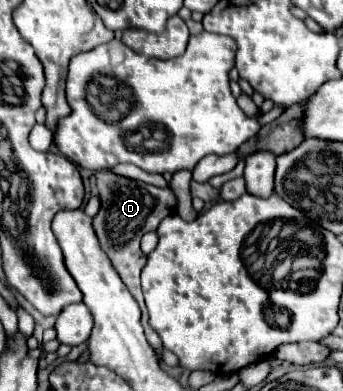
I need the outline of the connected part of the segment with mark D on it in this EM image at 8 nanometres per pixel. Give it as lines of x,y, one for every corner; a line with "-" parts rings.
103,170
103,172
97,172
97,188
99,188
99,198
101,198
101,210
99,214
93,218
93,228
95,228
95,234
99,238
99,244
103,248
103,252
109,256
113,268
119,272
119,276
123,278
125,286
129,288
129,292
135,296
135,300
139,302
141,306
141,312
143,312
143,318
141,318
141,324
145,328
145,336
147,340
153,344
155,352
159,354
159,348
161,348
161,340
157,336
157,332
151,328
149,324
149,316
147,316
147,308
143,304
143,294
141,294
141,282
139,282
139,274
145,266
145,254
141,252
139,248
139,240
145,232
151,232
151,230
157,230
159,222
169,216
169,214
175,214
175,208
177,208
177,198
175,194
169,190
169,188
157,188
157,186
151,186
151,184
145,184
145,182
137,182
137,180
129,180
129,178
123,178
123,176
117,176
109,170

